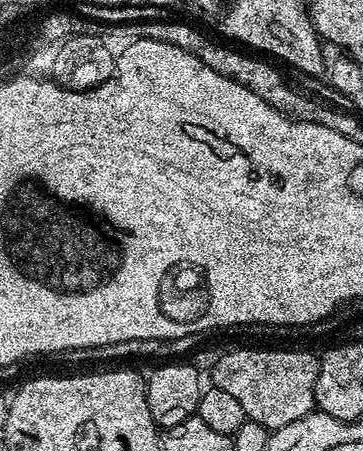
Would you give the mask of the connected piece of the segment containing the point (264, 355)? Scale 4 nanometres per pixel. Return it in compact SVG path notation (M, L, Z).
M236 348L233 352L229 350L222 351L218 364L214 366L210 373L211 387L218 390L226 390L230 394L234 394L234 399L242 406L245 417L254 422L258 422L262 426L266 426L269 430L275 430L282 426L290 426L290 422L298 422L298 418L302 418L307 412L316 408L316 379L320 373L320 361L317 353L312 352L287 352L284 348Z

